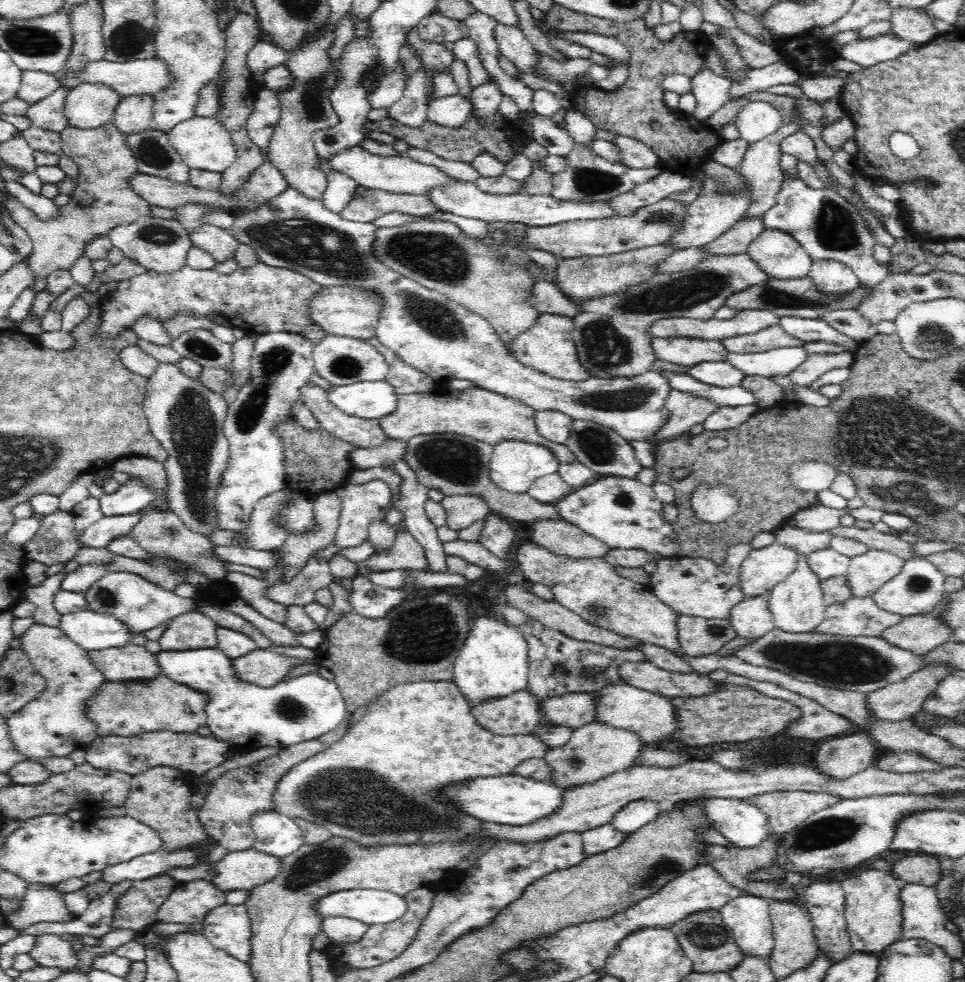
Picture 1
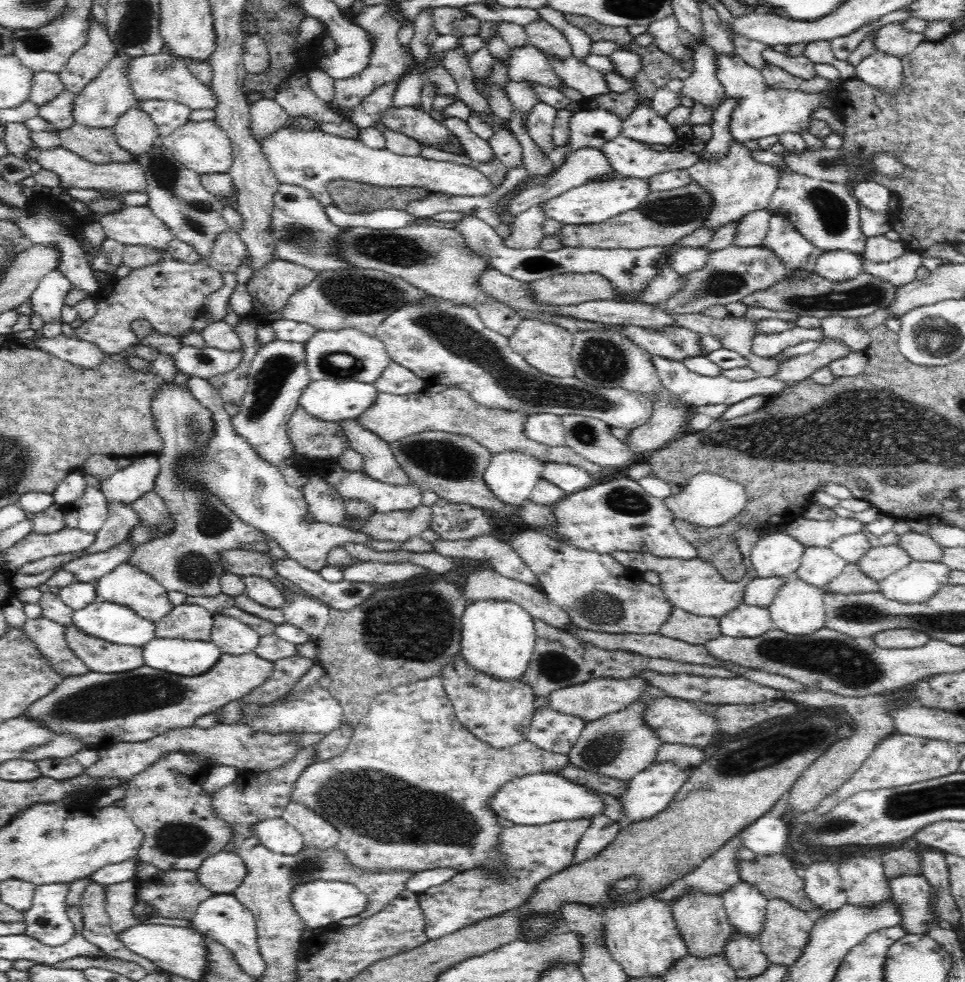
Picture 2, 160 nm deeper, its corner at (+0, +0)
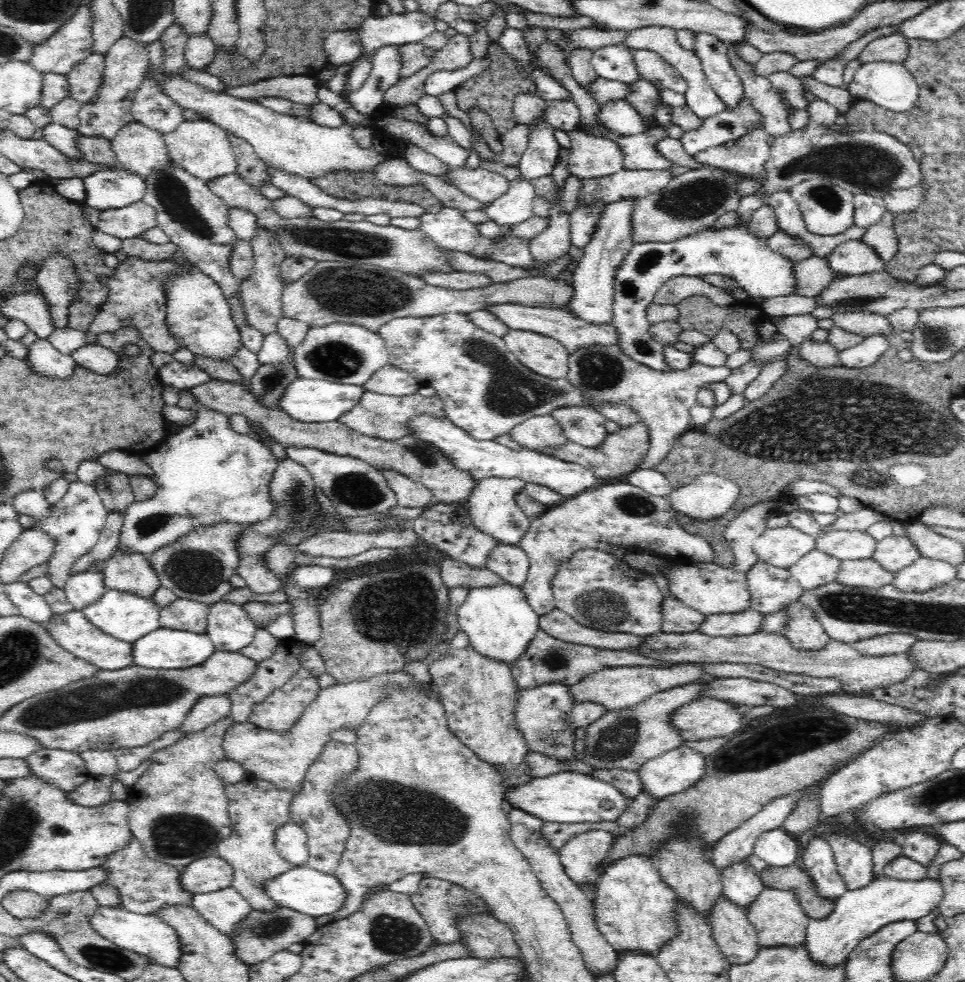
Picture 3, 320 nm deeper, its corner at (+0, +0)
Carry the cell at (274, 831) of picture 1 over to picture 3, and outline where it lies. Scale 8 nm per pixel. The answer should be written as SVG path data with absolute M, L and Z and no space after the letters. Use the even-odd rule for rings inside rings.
M288 822L276 830L274 838L279 855L293 866L306 865L308 862L308 835L296 823Z

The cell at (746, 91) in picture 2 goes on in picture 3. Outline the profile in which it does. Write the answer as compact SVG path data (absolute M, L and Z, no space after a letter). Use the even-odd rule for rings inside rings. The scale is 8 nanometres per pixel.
M742 96L742 102L734 111L724 110L716 116L704 118L704 124L696 130L688 130L679 138L680 145L690 156L723 145L728 140L738 140L756 126L764 126L764 118L752 109L751 102Z

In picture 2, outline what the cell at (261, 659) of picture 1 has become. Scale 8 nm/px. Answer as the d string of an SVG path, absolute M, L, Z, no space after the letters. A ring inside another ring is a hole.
M253 652L239 655L221 653L212 668L196 676L175 675L146 665L117 673L90 671L81 675L64 677L52 692L28 706L24 715L52 729L54 733L68 733L81 740L83 746L100 750L116 742L144 742L144 740L165 734L171 729L192 727L199 716L216 713L222 710L228 702L242 698L264 684L272 671L273 662L264 660Z

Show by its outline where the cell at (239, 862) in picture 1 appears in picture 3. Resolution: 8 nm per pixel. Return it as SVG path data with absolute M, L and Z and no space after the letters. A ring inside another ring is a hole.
M207 856L193 860L180 873L180 884L192 894L216 892L231 886L233 868L219 856Z

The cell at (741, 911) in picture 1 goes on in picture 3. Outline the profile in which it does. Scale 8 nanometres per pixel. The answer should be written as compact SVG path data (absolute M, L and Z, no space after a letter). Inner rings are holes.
M748 858L734 861L721 872L723 895L730 901L744 907L747 912L749 904L765 887L760 873L750 865Z

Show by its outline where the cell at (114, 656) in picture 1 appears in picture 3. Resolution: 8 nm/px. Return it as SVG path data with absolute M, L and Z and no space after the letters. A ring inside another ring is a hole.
M72 609L65 613L54 613L44 625L62 648L100 670L118 670L133 664L132 643L118 640L101 631L81 610Z

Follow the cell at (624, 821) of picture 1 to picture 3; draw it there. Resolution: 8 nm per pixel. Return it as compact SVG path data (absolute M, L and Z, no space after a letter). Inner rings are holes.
M684 745L644 762L638 770L642 791L660 800L694 786L706 770L706 757Z

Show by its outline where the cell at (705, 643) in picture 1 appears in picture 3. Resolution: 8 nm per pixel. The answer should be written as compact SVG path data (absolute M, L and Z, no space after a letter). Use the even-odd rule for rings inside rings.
M668 591L664 593L661 607L663 610L662 632L694 632L705 619L704 614L680 603L680 600L677 600Z

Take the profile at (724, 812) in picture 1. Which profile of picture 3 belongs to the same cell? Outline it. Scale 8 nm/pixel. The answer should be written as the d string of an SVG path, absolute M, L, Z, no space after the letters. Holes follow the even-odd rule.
M782 828L768 830L758 836L753 853L769 866L792 866L799 864L802 847L799 841Z

